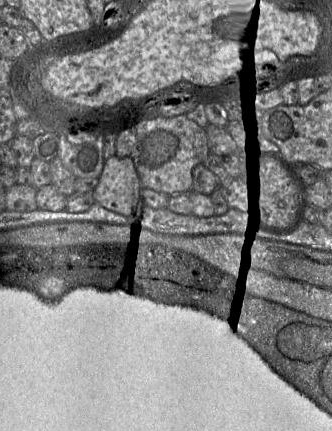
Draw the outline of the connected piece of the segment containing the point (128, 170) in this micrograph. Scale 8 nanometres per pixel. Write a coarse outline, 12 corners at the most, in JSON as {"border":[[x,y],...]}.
{"border":[[105,159],[93,197],[128,214],[141,205],[133,160]]}

